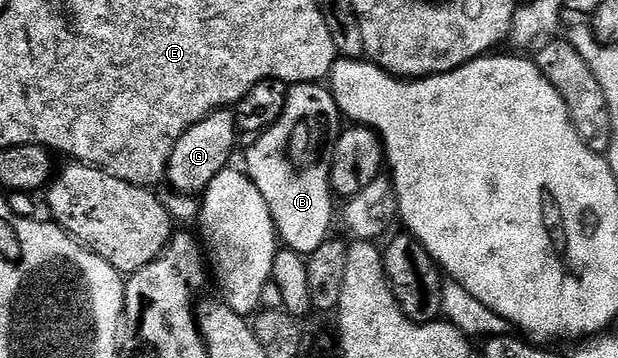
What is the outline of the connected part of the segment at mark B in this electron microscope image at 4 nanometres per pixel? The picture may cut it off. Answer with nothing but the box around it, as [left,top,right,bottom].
[246,83,342,257]

